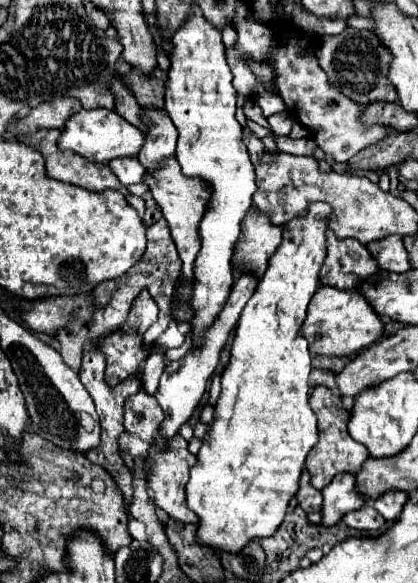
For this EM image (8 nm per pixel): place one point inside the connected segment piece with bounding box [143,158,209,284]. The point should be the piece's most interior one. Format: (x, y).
(182, 201)

